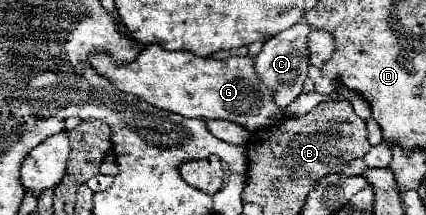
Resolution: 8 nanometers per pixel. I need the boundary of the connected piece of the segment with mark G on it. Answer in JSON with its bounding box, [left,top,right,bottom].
[91,45,283,131]

